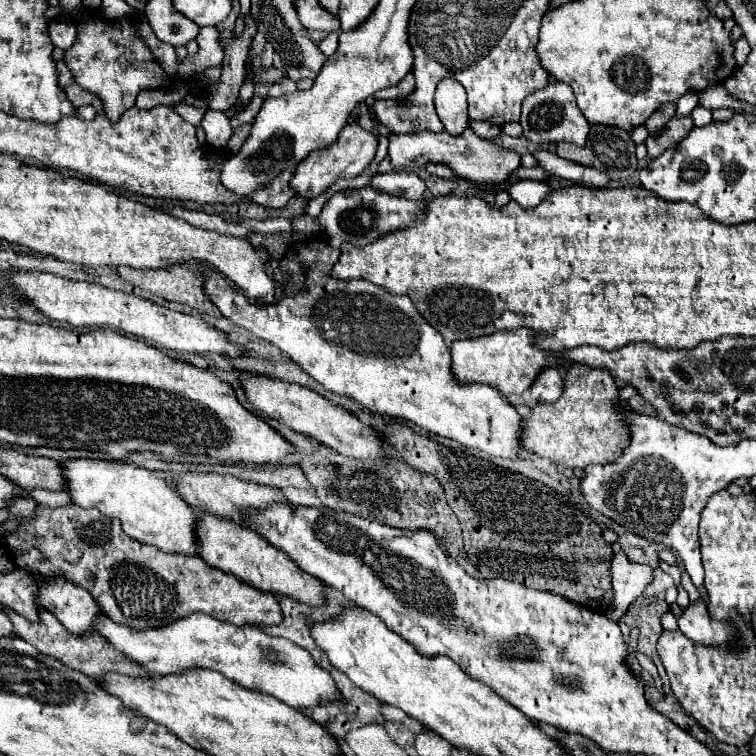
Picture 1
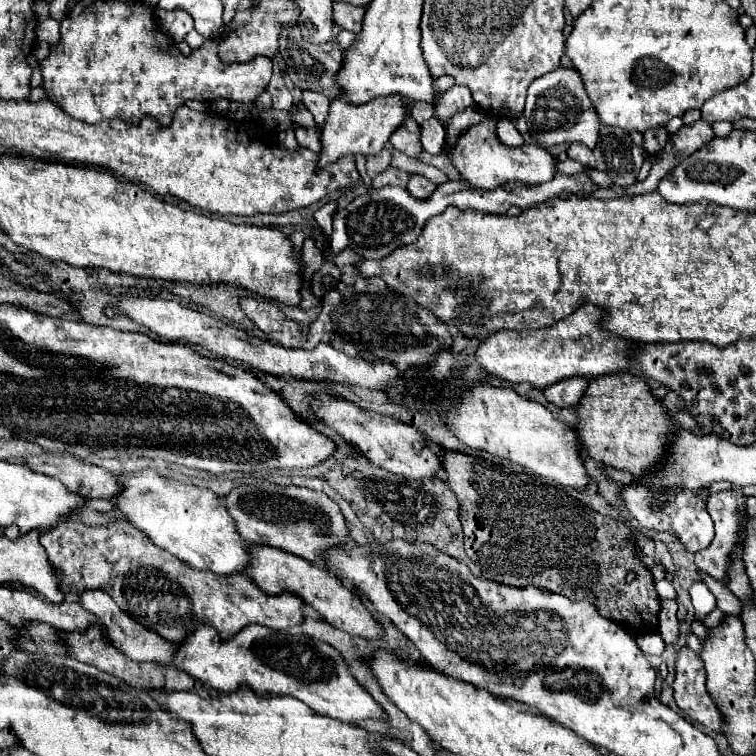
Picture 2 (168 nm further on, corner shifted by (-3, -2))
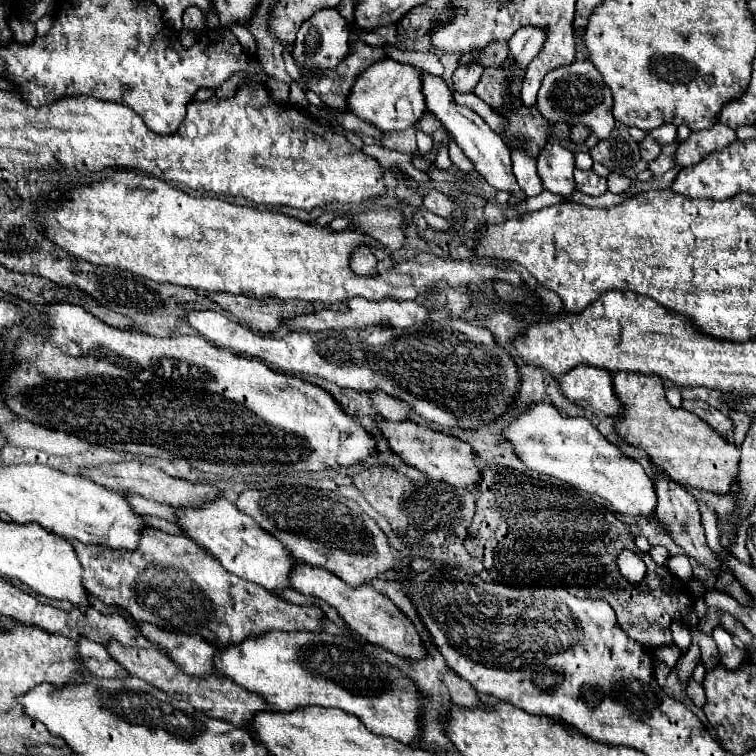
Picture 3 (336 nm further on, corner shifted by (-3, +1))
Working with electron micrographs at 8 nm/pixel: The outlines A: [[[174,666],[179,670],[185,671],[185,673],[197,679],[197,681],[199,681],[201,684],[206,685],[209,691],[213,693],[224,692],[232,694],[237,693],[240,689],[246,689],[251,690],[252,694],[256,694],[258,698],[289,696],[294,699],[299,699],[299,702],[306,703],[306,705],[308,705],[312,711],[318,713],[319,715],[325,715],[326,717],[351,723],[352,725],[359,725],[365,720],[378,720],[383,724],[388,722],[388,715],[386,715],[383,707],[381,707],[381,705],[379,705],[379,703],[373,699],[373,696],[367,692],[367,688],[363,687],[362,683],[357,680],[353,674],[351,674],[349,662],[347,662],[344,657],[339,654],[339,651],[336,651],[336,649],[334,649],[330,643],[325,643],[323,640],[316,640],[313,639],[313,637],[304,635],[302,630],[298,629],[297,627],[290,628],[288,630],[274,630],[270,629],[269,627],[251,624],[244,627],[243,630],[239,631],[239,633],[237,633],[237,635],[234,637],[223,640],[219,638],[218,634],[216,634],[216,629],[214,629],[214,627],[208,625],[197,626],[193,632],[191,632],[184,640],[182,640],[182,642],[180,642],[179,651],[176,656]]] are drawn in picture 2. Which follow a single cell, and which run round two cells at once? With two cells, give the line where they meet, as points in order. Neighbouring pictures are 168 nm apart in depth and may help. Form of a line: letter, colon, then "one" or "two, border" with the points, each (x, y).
A: one

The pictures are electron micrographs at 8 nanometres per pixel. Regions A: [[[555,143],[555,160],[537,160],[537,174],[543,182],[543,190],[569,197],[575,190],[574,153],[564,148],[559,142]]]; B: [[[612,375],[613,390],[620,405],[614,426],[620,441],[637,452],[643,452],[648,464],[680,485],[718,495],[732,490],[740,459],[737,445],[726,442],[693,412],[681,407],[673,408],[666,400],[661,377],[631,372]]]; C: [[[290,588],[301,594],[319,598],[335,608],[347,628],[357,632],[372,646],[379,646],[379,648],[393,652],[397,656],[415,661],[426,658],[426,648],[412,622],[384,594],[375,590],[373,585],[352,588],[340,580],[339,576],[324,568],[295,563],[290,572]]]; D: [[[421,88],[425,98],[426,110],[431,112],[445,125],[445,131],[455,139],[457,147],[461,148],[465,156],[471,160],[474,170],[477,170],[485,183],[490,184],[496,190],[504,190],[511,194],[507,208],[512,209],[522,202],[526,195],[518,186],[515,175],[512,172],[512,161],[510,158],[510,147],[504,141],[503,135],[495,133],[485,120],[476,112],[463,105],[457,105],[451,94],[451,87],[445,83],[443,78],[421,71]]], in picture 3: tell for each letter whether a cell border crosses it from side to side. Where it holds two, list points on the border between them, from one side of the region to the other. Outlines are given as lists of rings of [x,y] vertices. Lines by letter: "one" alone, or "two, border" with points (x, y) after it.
A: one
B: one
C: one
D: one

